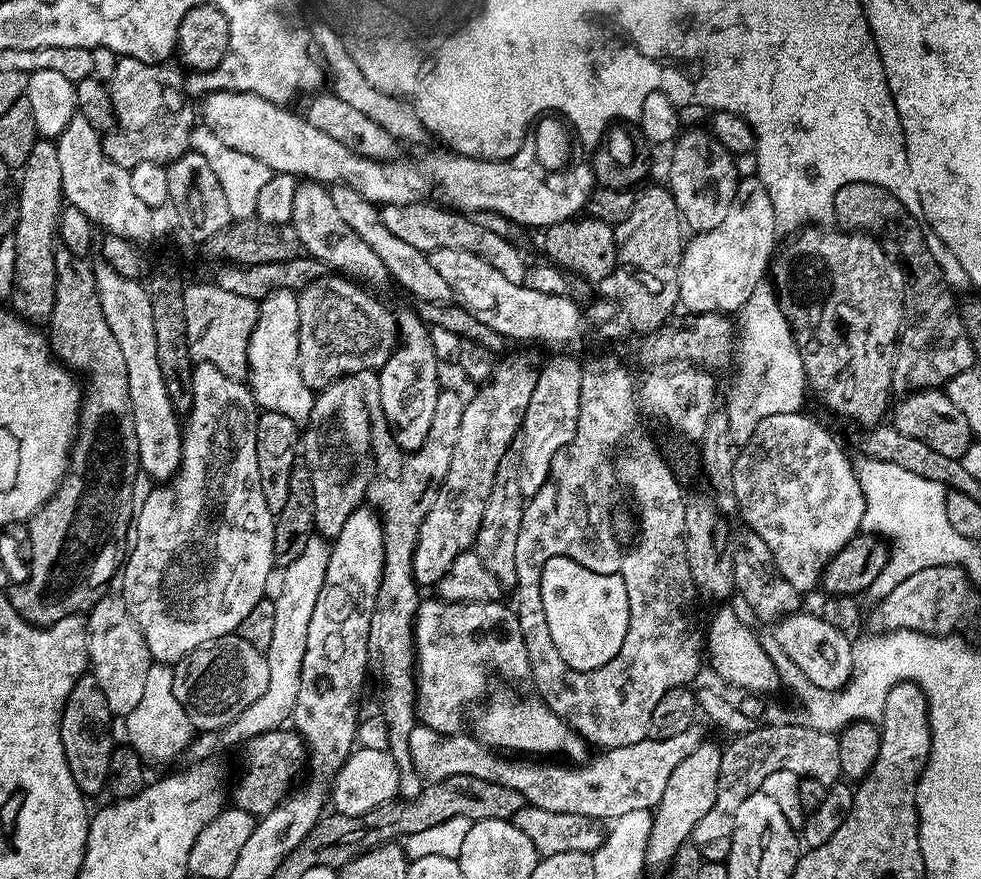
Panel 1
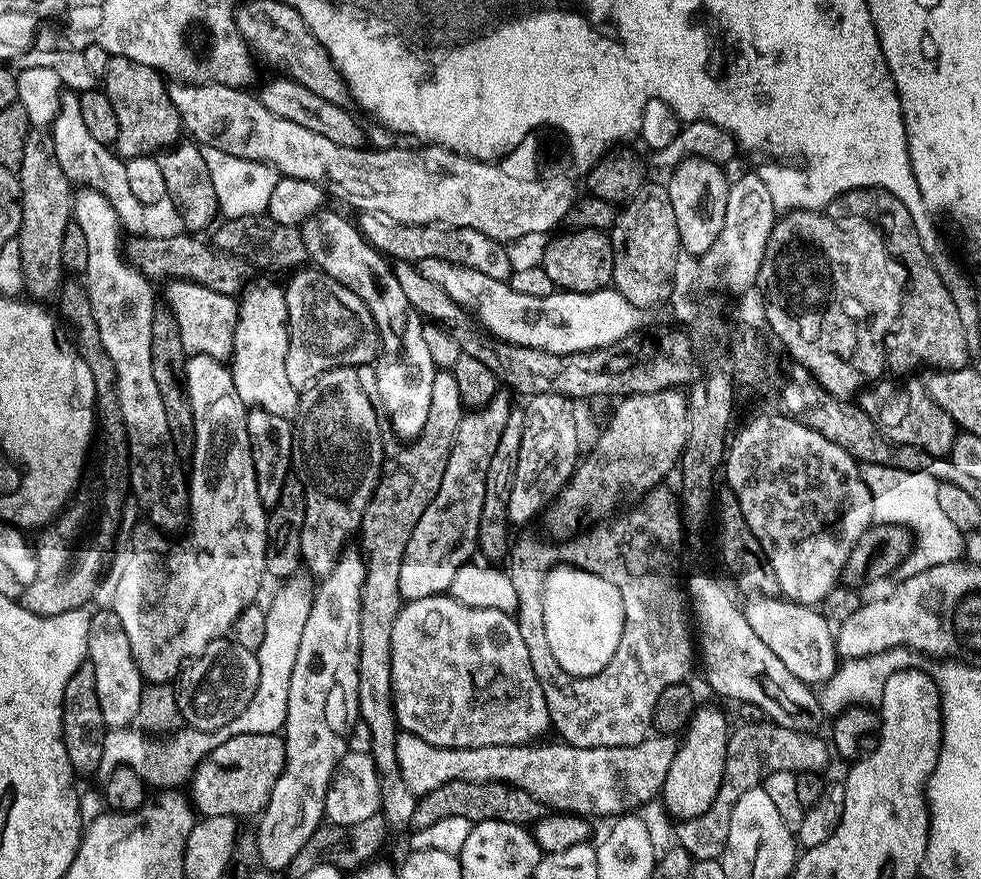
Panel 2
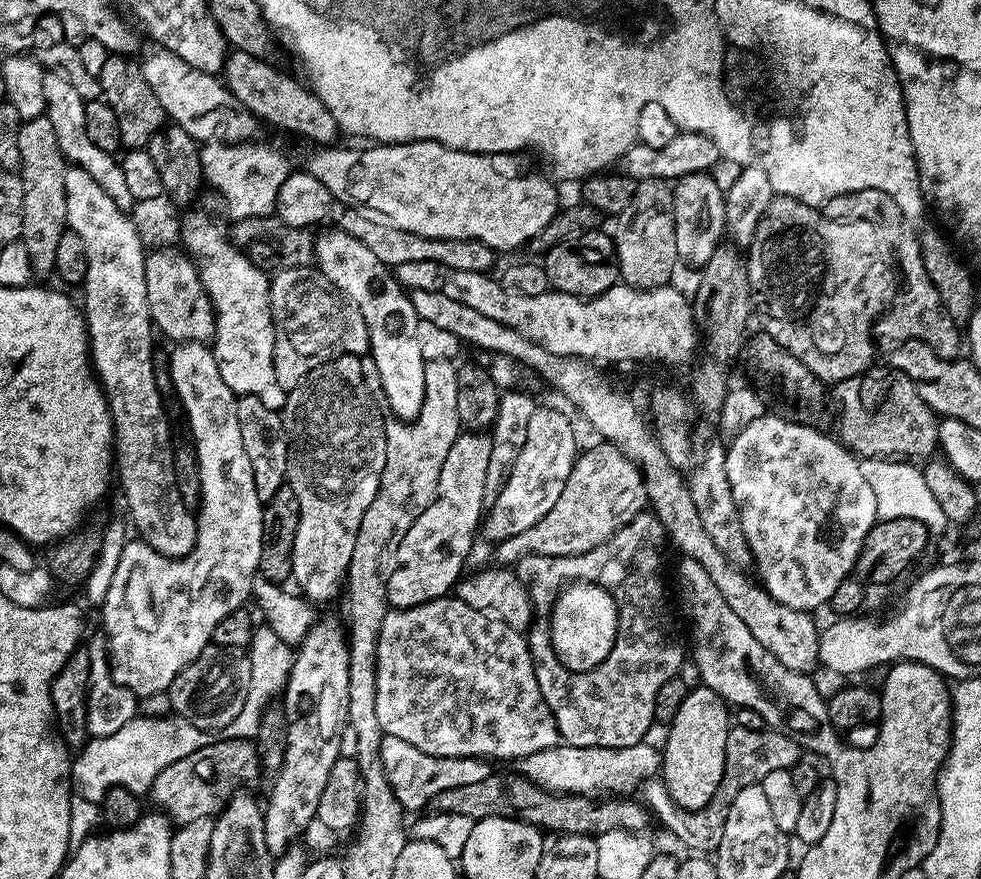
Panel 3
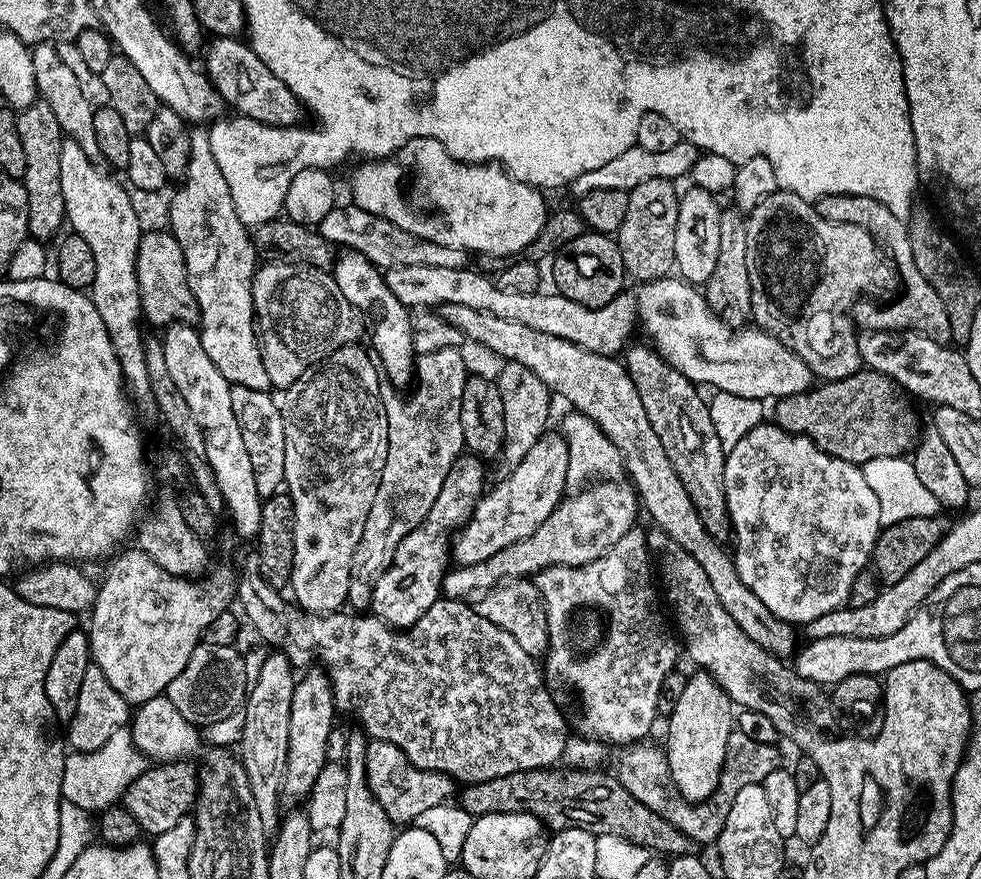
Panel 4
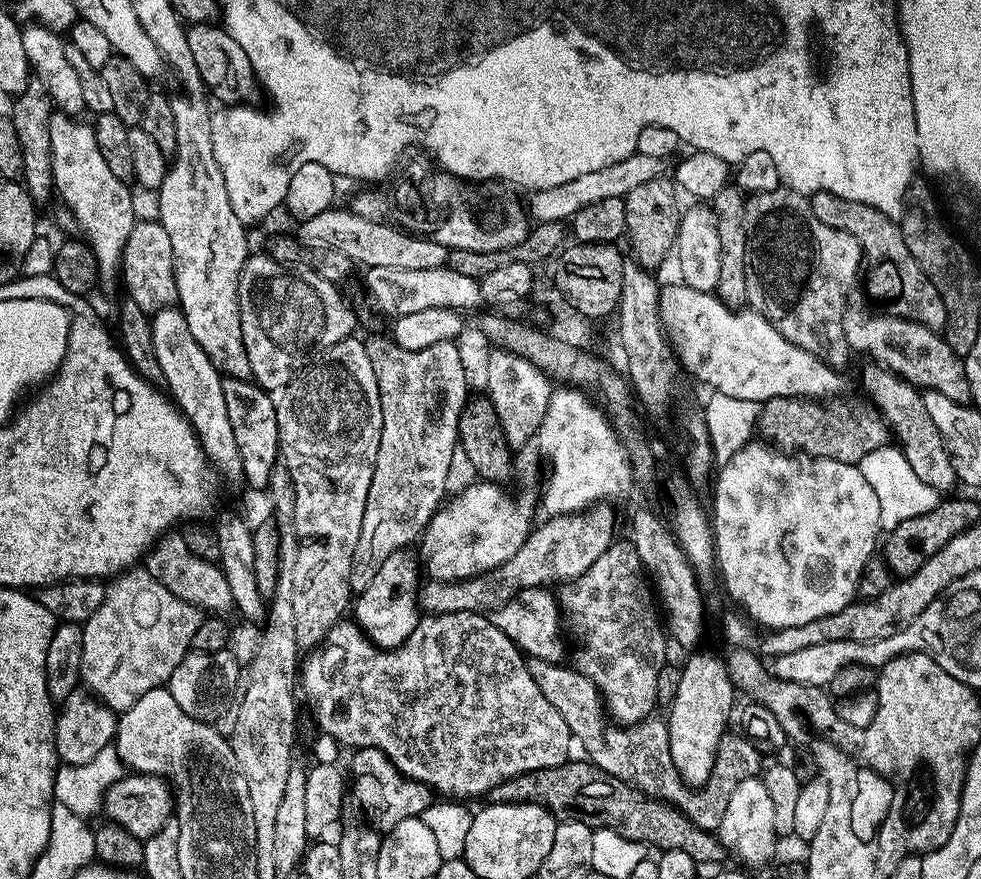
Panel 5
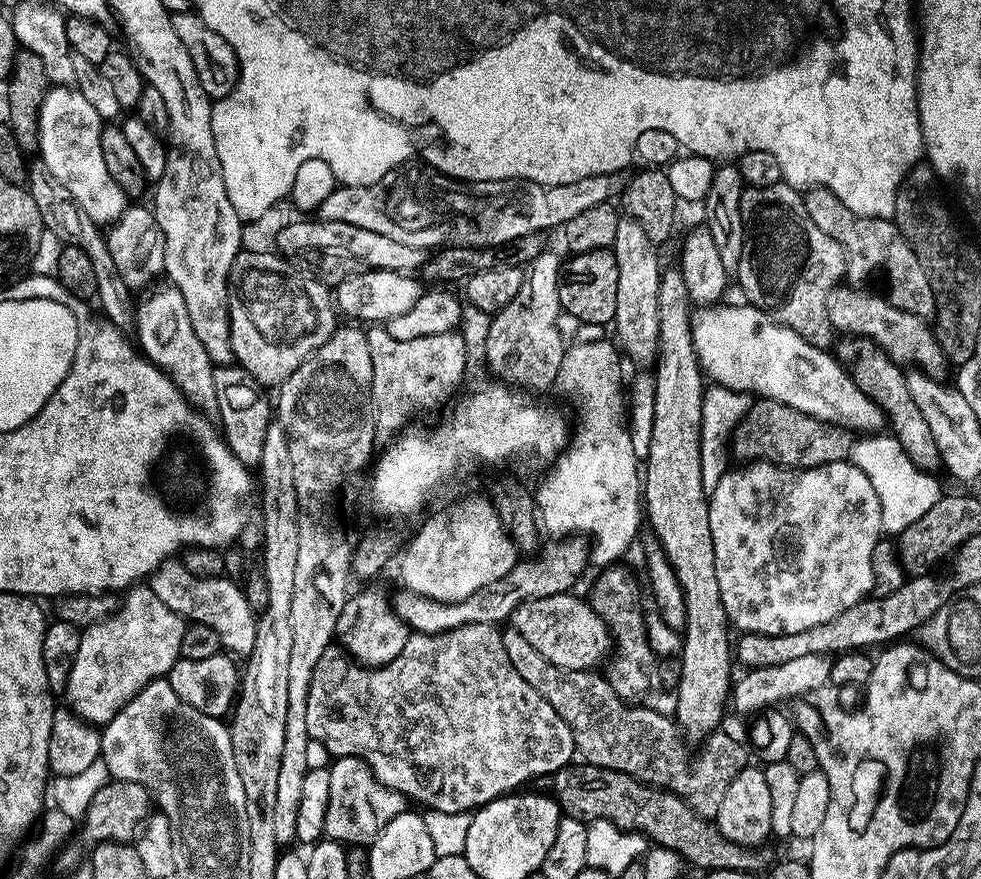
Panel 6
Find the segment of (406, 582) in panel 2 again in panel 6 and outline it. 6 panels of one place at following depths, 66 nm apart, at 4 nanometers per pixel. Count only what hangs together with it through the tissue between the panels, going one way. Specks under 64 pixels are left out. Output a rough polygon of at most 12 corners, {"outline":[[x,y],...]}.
{"outline":[[368,588],[345,599],[335,639],[355,663],[380,668],[408,626]]}

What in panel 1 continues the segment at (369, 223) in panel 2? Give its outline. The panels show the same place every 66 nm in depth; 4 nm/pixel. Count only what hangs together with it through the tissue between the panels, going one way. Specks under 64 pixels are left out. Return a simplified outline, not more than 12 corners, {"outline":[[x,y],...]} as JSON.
{"outline":[[431,202],[383,205],[414,250],[466,250],[515,284],[529,261],[479,219]]}

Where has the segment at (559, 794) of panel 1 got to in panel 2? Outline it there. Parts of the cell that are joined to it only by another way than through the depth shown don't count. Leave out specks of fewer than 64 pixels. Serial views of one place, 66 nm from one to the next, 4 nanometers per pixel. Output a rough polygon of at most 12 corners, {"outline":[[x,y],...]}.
{"outline":[[396,738],[413,796],[513,784],[545,809],[632,814],[659,797],[678,743],[430,746]]}

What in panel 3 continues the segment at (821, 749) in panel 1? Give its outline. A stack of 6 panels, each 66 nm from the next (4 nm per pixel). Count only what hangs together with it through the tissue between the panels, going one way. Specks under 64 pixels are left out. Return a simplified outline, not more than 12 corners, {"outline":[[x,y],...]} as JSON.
{"outline":[[729,727],[722,782],[701,808],[671,810],[663,779],[643,803],[692,854],[712,854],[738,790],[791,769],[783,730]]}

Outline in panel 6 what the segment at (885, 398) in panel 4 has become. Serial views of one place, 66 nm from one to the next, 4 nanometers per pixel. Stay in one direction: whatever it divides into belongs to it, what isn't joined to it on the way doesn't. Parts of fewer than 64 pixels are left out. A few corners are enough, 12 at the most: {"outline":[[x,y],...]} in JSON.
{"outline":[[757,399],[730,437],[740,462],[817,468],[853,433]]}

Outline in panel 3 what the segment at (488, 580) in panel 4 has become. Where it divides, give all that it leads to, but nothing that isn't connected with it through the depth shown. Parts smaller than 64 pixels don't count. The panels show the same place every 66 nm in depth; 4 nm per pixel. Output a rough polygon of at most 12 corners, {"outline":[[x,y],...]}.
{"outline":[[601,440],[545,518],[495,545],[512,566],[574,558],[645,511],[640,468]]}

